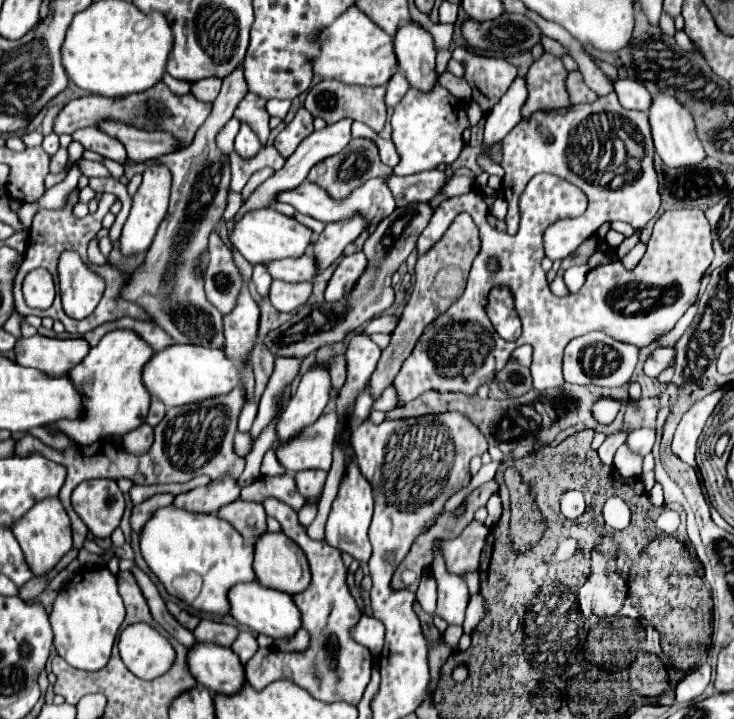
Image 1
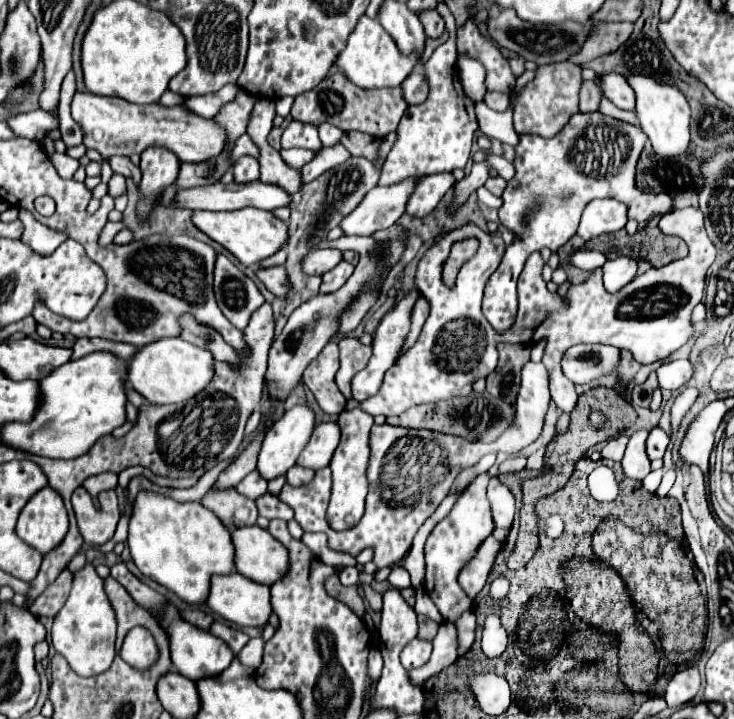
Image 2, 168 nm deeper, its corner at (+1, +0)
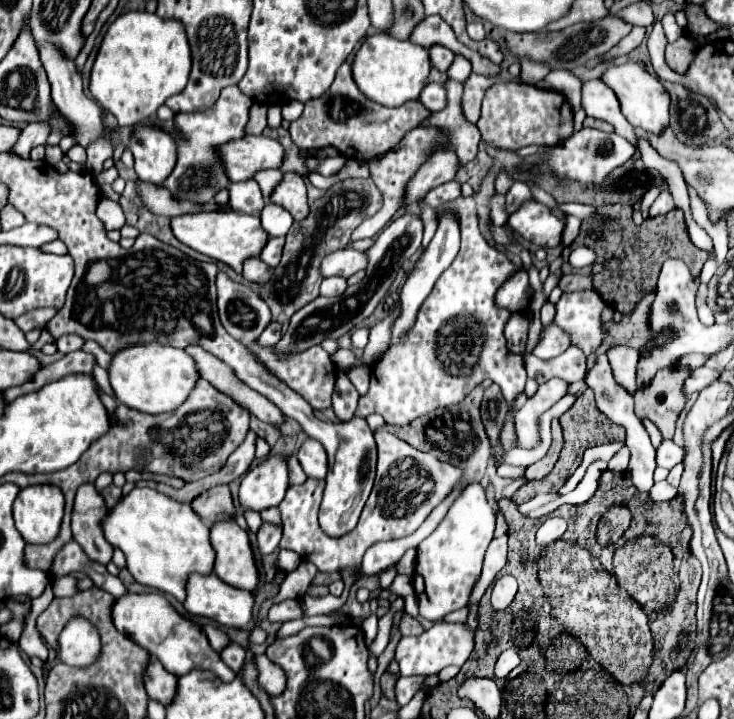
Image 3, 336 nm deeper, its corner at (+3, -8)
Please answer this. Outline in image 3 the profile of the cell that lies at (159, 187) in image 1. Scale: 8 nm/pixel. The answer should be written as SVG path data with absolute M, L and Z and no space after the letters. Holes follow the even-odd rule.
M137 126L129 150L135 156L135 172L145 182L163 184L177 162L177 146L173 138L155 126Z

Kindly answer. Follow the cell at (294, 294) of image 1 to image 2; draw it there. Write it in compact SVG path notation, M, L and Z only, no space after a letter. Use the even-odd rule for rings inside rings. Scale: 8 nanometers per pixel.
M271 266L271 268L257 268L255 270L257 278L277 296L277 298L283 298L283 294L287 294L287 290L291 288L289 282L287 282L287 274L283 270L283 266Z

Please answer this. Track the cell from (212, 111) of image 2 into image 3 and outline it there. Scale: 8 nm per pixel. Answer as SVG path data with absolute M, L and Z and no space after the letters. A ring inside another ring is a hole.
M229 86L221 92L219 100L201 112L191 112L191 114L177 114L175 124L177 130L183 138L177 142L177 166L171 172L171 176L165 180L165 188L171 190L171 194L179 200L191 200L191 202L211 202L215 192L221 188L227 188L229 180L225 176L225 170L221 162L215 156L215 146L233 140L233 138L243 138L245 124L249 118L249 106L253 100L245 94L239 92L237 86Z

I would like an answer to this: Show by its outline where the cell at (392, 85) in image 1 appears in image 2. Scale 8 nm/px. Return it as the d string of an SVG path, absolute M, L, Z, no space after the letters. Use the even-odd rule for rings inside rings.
M419 64L411 72L411 78L407 78L407 82L403 82L401 88L403 88L405 98L407 98L409 104L419 104L427 98L429 84L427 84L427 78L425 78L425 72L423 72L423 64Z

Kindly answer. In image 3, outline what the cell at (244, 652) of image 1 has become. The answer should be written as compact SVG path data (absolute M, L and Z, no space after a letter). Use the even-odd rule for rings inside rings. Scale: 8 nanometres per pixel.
M265 654L253 658L257 666L257 682L267 694L281 694L285 690L285 674L279 666L275 666Z

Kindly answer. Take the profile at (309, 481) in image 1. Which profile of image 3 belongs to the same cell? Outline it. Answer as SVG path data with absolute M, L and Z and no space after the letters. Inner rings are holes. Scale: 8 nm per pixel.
M289 456L289 484L303 484L307 480L307 476L305 476L305 472L301 470L301 466L299 466L299 462L297 462L297 458L295 456Z

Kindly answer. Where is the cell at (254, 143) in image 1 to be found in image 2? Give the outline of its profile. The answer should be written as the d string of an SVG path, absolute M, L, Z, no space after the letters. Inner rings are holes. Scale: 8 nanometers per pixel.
M243 156L235 162L233 174L235 174L235 182L239 182L239 184L255 182L255 180L259 180L259 162L255 162L255 158Z

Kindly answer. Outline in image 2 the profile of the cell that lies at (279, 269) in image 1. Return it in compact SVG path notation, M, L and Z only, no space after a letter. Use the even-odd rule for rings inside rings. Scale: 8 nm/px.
M325 248L325 250L315 250L303 260L303 270L307 274L325 274L327 270L335 268L343 260L343 252L337 248Z

